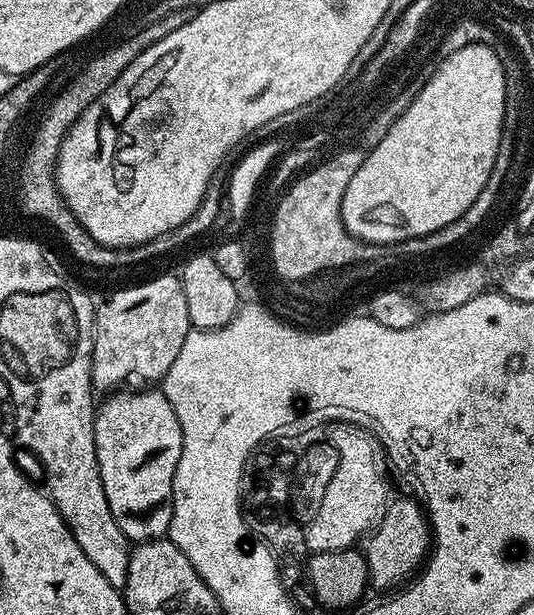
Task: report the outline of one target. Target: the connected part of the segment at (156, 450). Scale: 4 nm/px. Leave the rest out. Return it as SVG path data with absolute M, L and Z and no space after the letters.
M117 390L106 395L96 409L93 425L95 426L95 458L99 462L99 478L103 478L103 494L107 494L107 506L119 522L119 530L130 542L160 540L168 533L171 514L173 513L173 475L179 462L183 446L179 418L166 398L164 391L125 392Z

